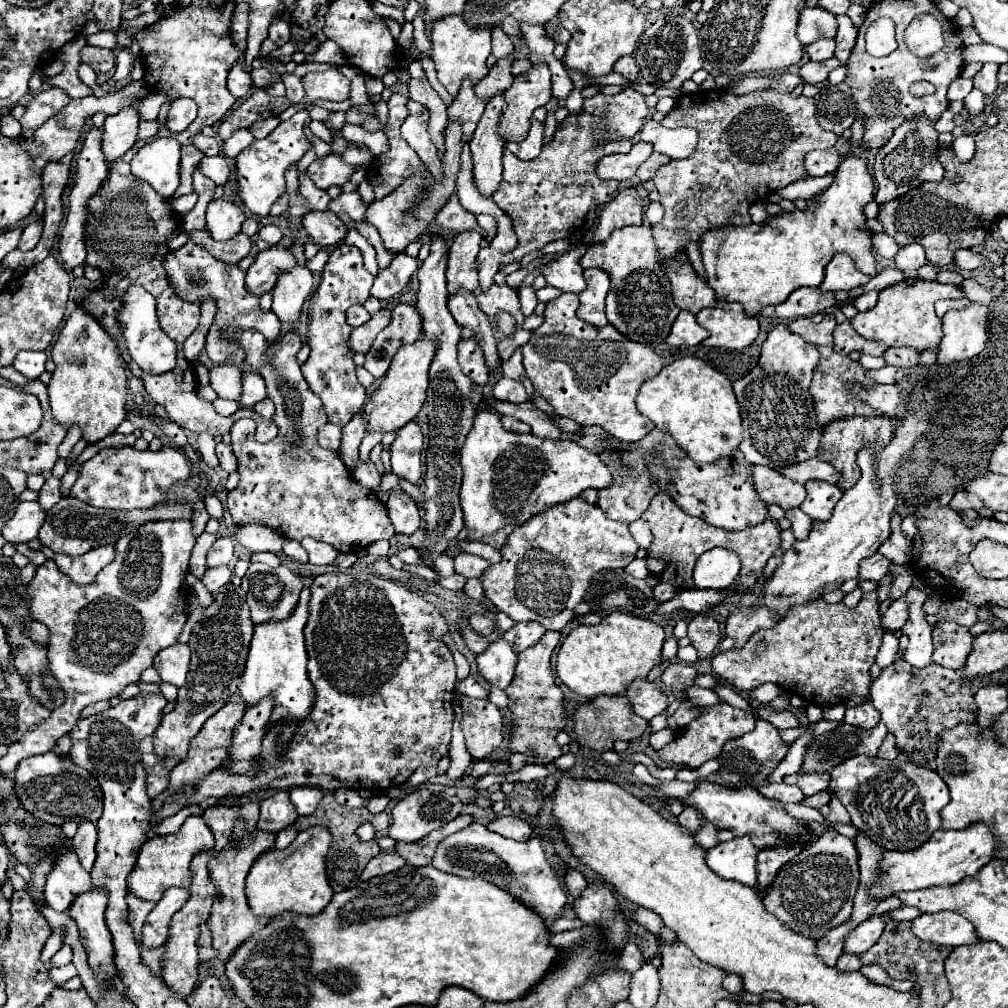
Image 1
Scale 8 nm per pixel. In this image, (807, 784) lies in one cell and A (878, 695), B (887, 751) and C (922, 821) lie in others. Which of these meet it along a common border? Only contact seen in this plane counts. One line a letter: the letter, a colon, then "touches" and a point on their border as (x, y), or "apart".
A: apart
B: apart
C: touches (830, 780)

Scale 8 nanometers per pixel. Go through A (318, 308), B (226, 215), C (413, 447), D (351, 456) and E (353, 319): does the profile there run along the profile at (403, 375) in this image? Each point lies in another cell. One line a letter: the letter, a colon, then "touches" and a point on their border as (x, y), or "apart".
A: touches (364, 403)
B: apart
C: touches (404, 425)
D: touches (364, 422)
E: apart

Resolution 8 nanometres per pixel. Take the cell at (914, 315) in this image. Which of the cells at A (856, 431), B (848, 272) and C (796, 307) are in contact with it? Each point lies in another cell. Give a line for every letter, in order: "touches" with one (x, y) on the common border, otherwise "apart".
A: apart
B: apart
C: apart

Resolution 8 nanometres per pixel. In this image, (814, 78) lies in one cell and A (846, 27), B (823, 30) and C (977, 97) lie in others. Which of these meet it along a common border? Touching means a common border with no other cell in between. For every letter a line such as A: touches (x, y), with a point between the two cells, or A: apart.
A: touches (838, 60)
B: apart
C: apart

